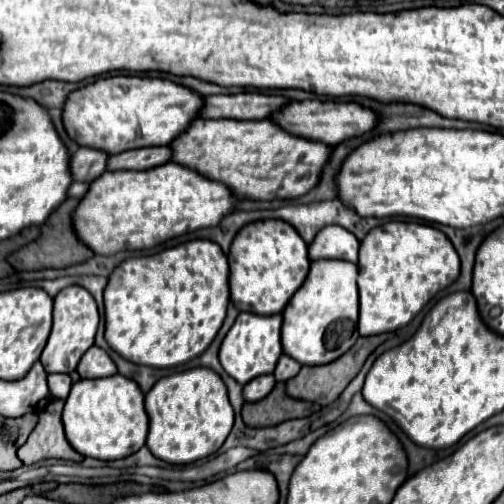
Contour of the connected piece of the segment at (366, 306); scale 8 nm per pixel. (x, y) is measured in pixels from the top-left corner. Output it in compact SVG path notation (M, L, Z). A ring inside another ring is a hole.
M389 221L371 229L359 249L359 335L405 327L435 293L459 277L459 255L445 233L419 223Z

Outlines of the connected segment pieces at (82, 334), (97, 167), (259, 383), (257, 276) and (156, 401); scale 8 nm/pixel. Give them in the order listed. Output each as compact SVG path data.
M65 287L59 291L59 295L53 299L53 329L49 335L49 341L41 353L41 363L45 365L47 373L73 373L77 369L79 359L83 353L93 345L97 325L99 325L99 313L97 303L91 297L91 293L83 287Z
M79 147L79 151L73 155L73 161L71 161L73 179L85 181L85 183L95 181L99 175L107 171L107 161L109 161L109 155L105 151Z
M273 375L257 377L257 379L249 381L249 385L243 387L243 397L245 397L245 401L261 401L263 397L267 397L271 393L273 385L275 385Z
M265 219L245 225L233 239L229 251L229 287L233 305L239 311L257 315L281 313L293 293L303 285L309 263L305 241L301 241L299 233L291 225L285 225L285 221Z
M195 367L159 379L145 395L145 409L149 415L147 447L155 457L171 465L187 465L213 455L233 427L227 387L221 377L207 367Z

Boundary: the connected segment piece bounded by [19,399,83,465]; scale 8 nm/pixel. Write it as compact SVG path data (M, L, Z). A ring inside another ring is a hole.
M53 399L41 413L35 429L31 431L25 445L19 449L19 459L25 465L33 465L43 459L65 459L65 461L83 461L83 455L79 455L63 433L61 423L61 411L63 411L63 399Z

